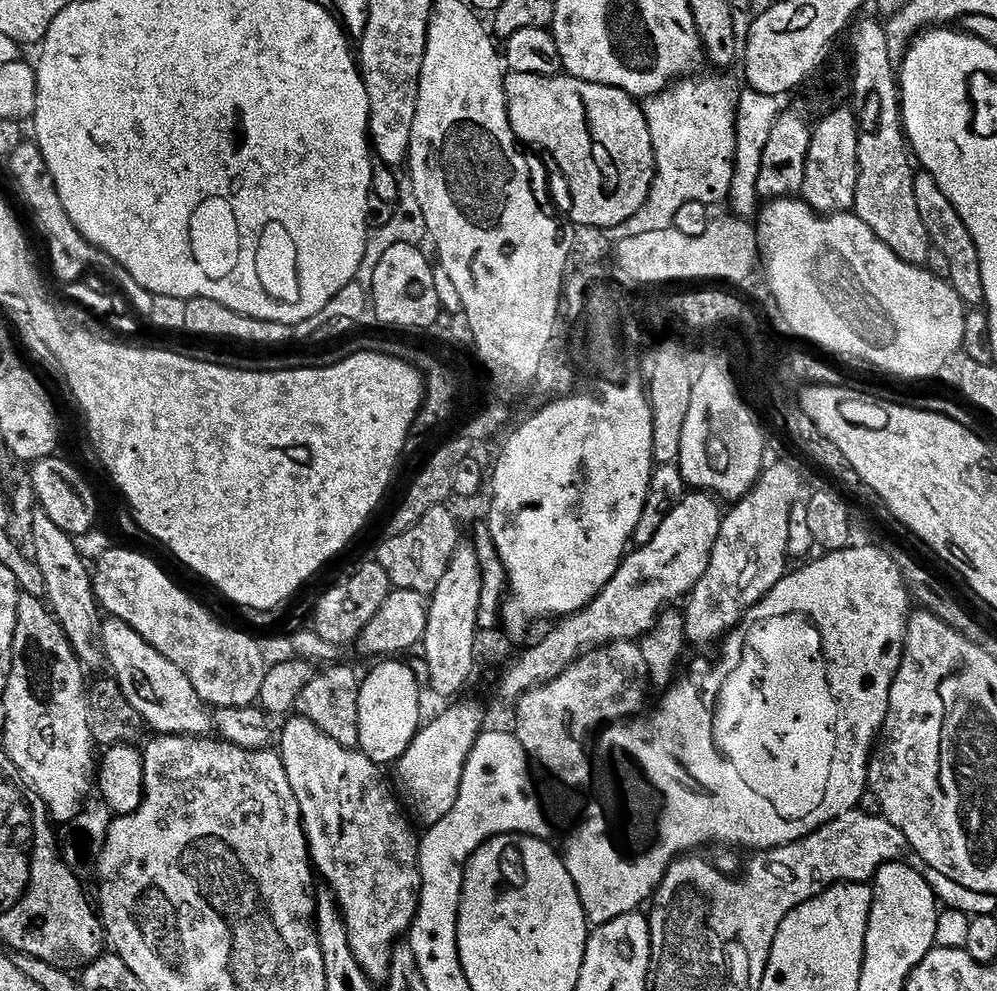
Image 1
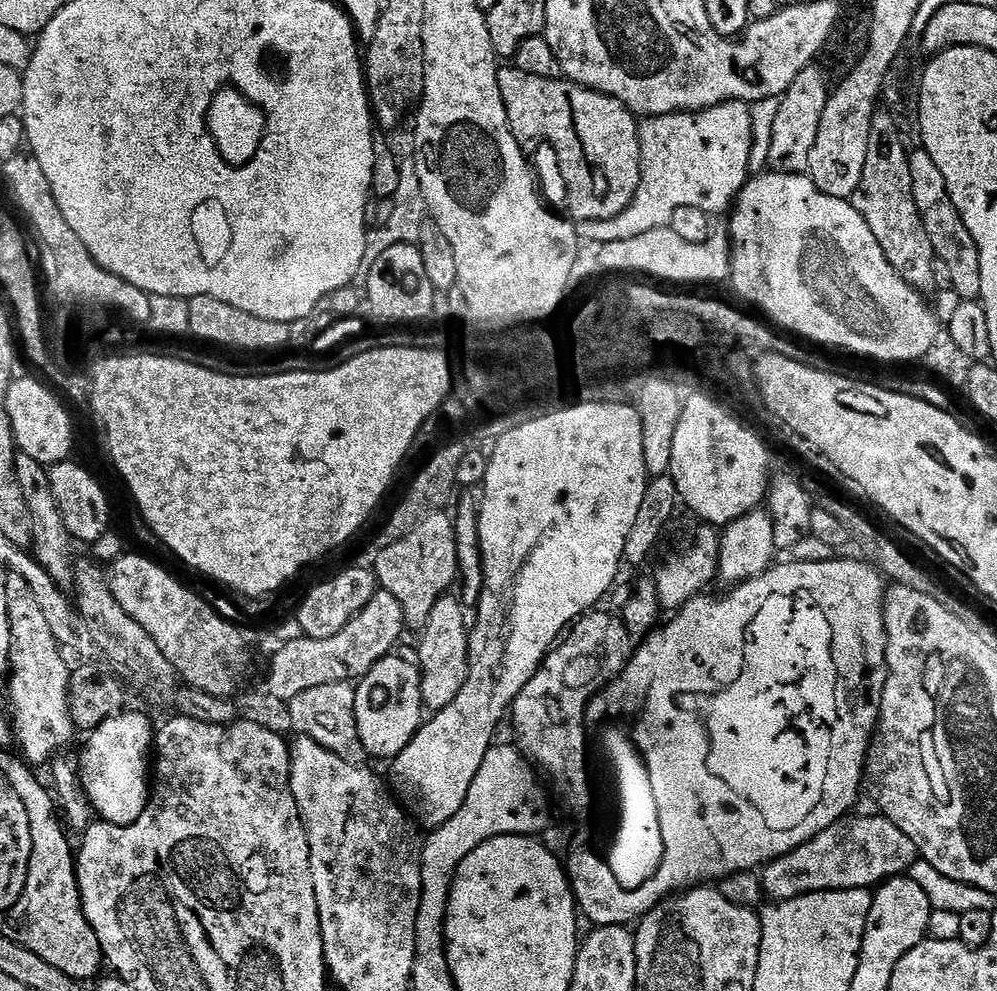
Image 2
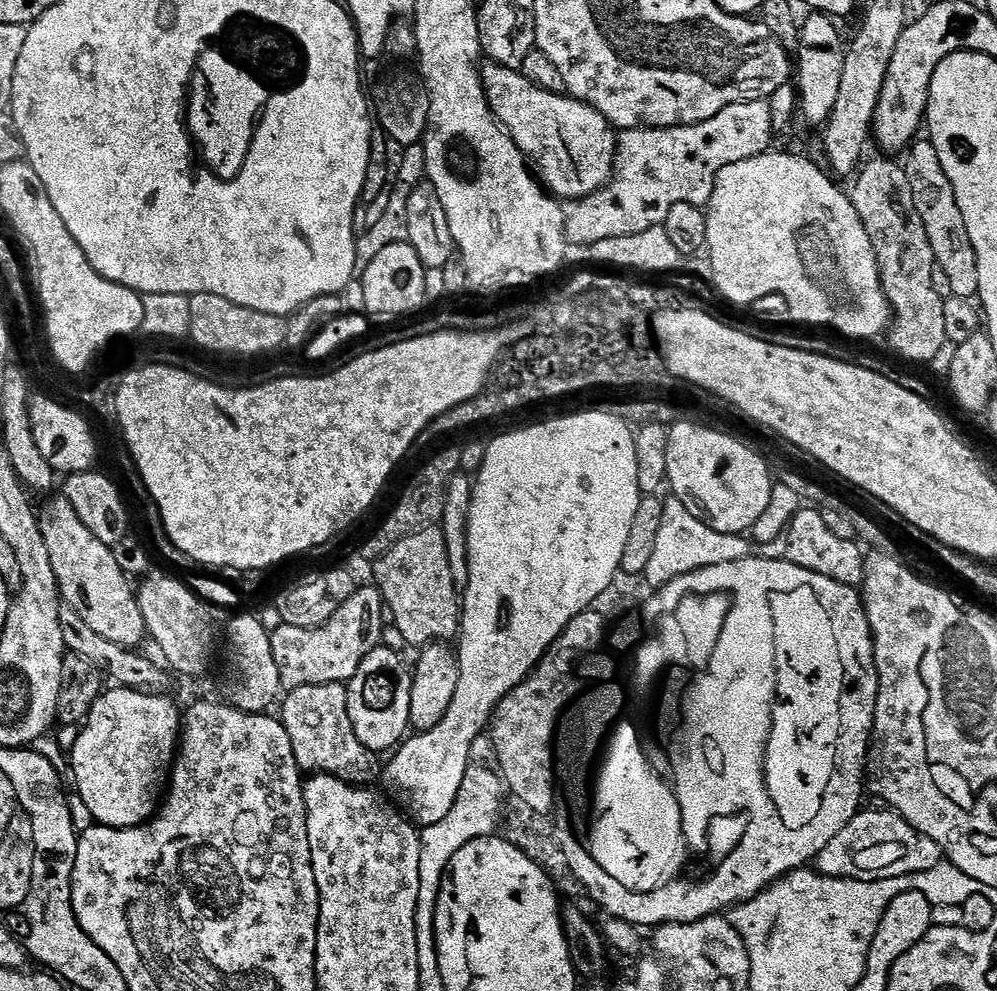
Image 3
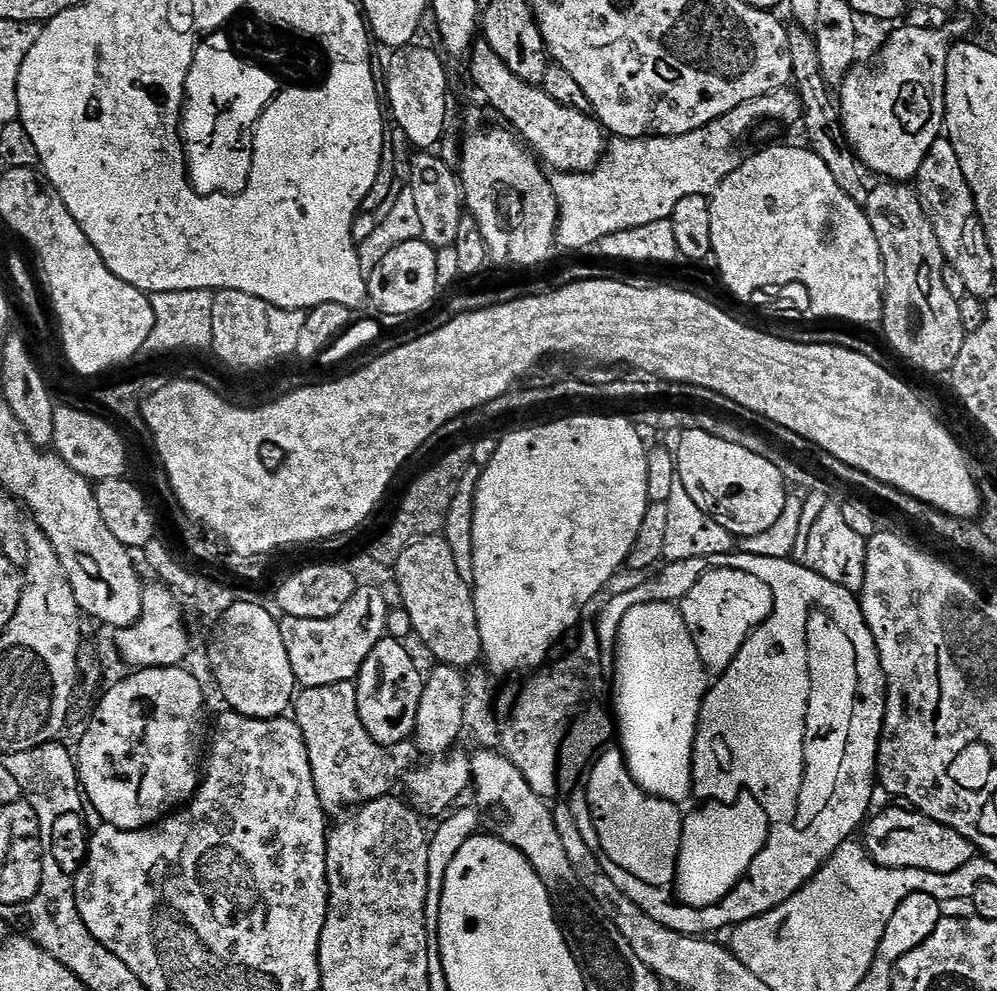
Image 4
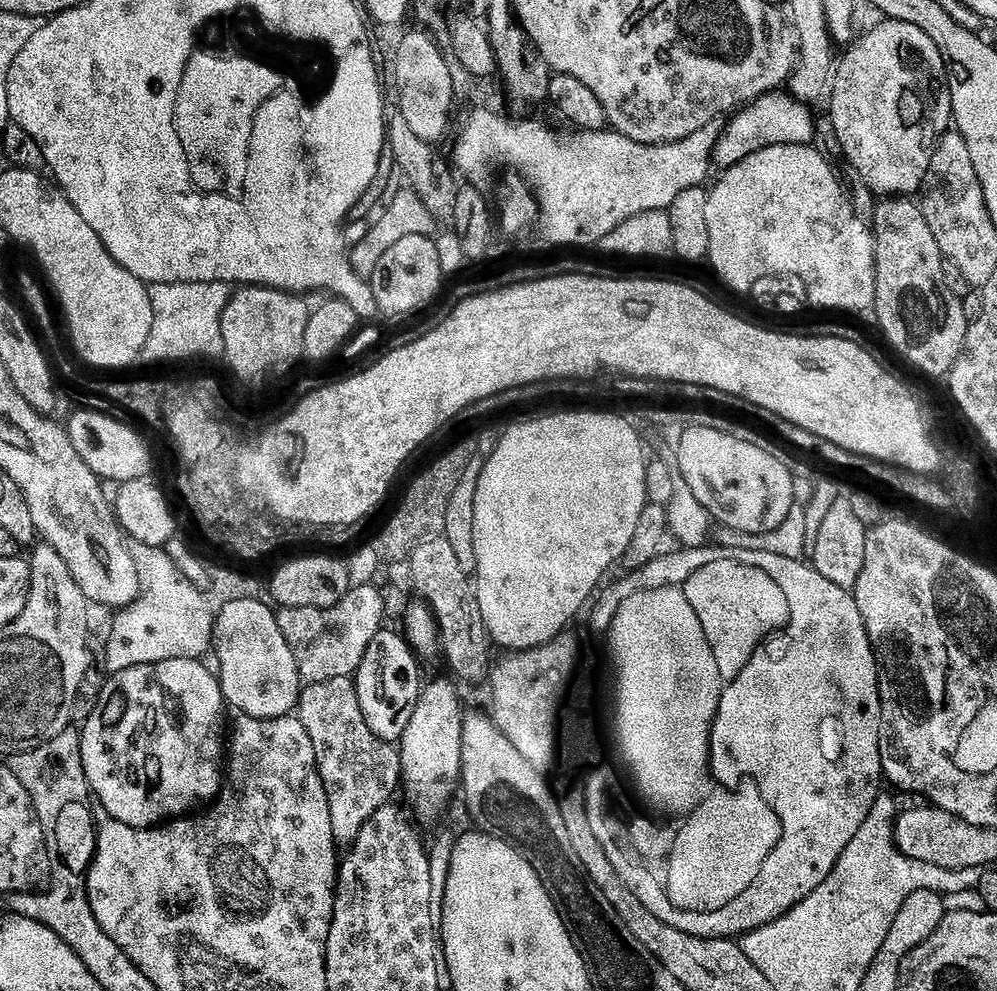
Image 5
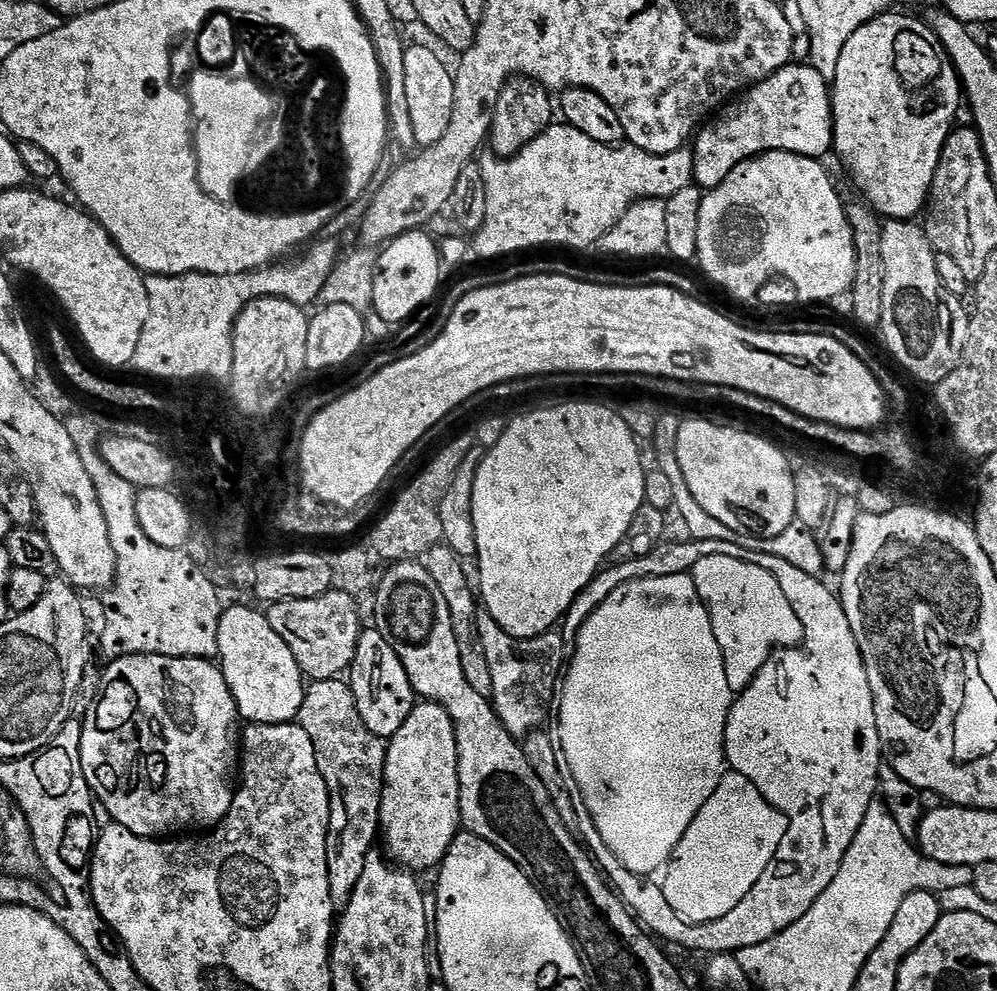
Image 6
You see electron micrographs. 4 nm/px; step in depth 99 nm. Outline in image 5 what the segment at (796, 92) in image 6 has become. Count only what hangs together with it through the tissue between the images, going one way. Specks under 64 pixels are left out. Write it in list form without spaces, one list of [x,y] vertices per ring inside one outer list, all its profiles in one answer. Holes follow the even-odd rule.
[[[784,90],[769,91],[759,96],[751,104],[739,109],[731,117],[732,121],[716,137],[716,146],[712,150],[711,163],[723,170],[732,168],[742,158],[750,158],[750,154],[758,154],[758,150],[766,150],[770,146],[783,144],[811,145],[816,139],[817,117],[812,117],[813,109],[803,101]]]

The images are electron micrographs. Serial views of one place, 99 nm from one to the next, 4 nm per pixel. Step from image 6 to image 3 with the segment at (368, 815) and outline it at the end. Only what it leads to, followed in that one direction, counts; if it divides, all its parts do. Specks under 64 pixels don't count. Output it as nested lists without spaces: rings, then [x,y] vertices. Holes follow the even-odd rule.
[[[311,684],[291,689],[287,695],[283,697],[282,723],[290,734],[296,760],[301,766],[317,764],[321,773],[361,786],[371,785],[371,780],[381,775],[381,757],[362,746],[362,742],[358,742],[358,734],[354,734],[354,722],[350,722],[348,690],[345,685]]]

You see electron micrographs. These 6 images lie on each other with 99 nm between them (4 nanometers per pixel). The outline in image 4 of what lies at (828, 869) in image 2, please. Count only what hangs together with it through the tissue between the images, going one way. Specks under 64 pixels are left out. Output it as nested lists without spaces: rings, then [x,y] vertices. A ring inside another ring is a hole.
[[[888,808],[867,821],[862,843],[876,863],[887,868],[917,868],[934,874],[950,874],[978,856],[976,845],[958,830],[904,808]]]

